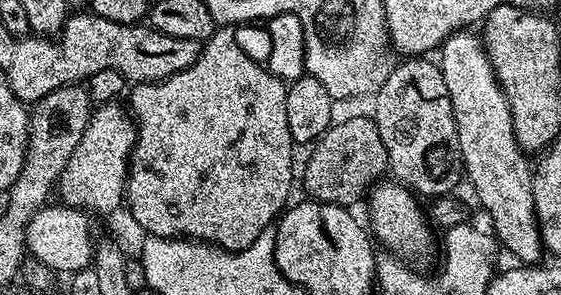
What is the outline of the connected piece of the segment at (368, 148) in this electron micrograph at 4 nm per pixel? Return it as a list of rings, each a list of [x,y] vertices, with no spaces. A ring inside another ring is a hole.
[[[372,116],[349,117],[346,121],[340,121],[330,125],[329,130],[312,146],[313,154],[305,165],[305,189],[314,201],[353,207],[361,196],[364,198],[386,176],[384,173],[389,169],[389,156],[387,147],[383,147],[383,135],[379,135],[379,127]]]

